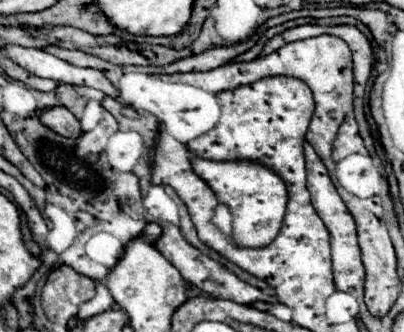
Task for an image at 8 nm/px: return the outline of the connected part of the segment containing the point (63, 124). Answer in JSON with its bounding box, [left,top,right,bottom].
[41,106,81,138]

